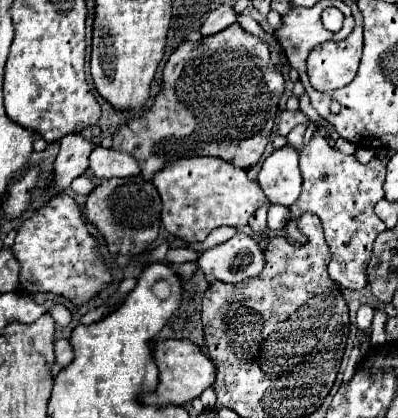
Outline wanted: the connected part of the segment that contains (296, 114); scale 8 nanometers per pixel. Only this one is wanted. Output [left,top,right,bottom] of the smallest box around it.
[277,109,309,135]

